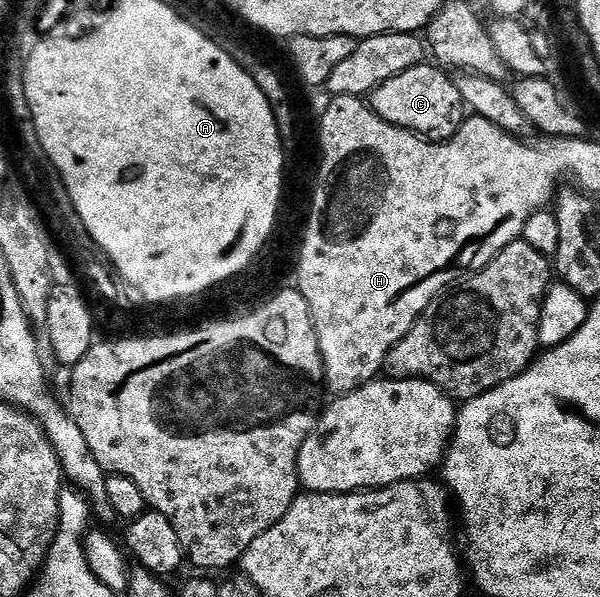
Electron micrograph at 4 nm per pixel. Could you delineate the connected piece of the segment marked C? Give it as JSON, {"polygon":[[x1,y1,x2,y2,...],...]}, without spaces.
{"polygon":[[418,67,403,77,381,85,371,95,371,107,384,121,400,129,409,129,433,139,452,139,457,136,466,120,467,106,461,99,458,82,453,82,447,74,440,73,445,72,440,68,429,68]]}

